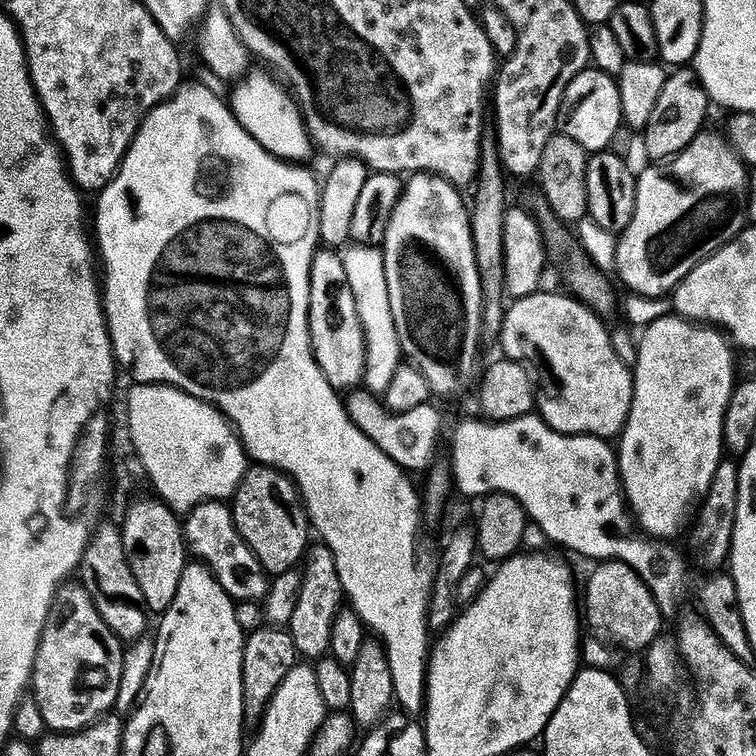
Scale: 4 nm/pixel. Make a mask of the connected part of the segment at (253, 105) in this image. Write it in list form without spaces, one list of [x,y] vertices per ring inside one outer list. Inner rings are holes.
[[[253,71],[235,85],[236,93],[230,99],[230,107],[240,119],[240,125],[252,135],[270,154],[279,160],[308,162],[314,153],[312,136],[304,125],[304,114],[291,91],[279,79],[264,72]],[[240,84],[240,85],[239,85]],[[280,84],[281,85],[280,85]],[[284,87],[284,88],[283,88]]]

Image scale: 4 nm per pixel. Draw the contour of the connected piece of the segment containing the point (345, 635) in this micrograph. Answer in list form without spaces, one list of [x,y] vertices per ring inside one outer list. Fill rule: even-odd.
[[[351,608],[341,609],[338,618],[335,620],[334,634],[331,638],[331,655],[345,668],[352,668],[360,658],[360,665],[351,669],[353,700],[350,715],[355,727],[375,729],[385,723],[389,715],[388,710],[394,706],[394,682],[390,674],[387,655],[379,643],[368,644],[364,649],[364,635],[366,629],[360,621],[360,616]]]

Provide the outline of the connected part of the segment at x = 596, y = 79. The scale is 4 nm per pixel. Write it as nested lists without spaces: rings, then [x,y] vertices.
[[[589,66],[570,86],[564,88],[562,128],[567,136],[590,154],[609,151],[624,124],[620,85],[615,75]]]

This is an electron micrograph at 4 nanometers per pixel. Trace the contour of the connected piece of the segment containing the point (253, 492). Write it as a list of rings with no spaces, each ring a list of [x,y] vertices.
[[[256,466],[249,471],[240,491],[230,501],[236,529],[272,578],[284,578],[288,571],[299,569],[310,551],[307,511],[295,495],[292,497],[284,489],[287,484],[290,484],[290,480],[283,472]]]

